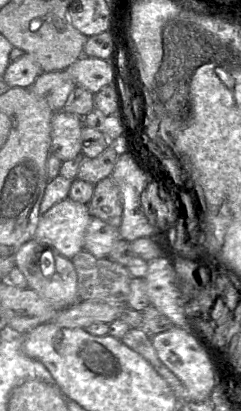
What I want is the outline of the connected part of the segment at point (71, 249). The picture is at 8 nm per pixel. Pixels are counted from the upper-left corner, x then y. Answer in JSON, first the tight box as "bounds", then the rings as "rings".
{"bounds":[33,198,91,259],"rings":[[[66,198],[39,216],[33,238],[53,246],[62,256],[72,259],[84,249],[84,238],[91,219],[88,205]]]}

